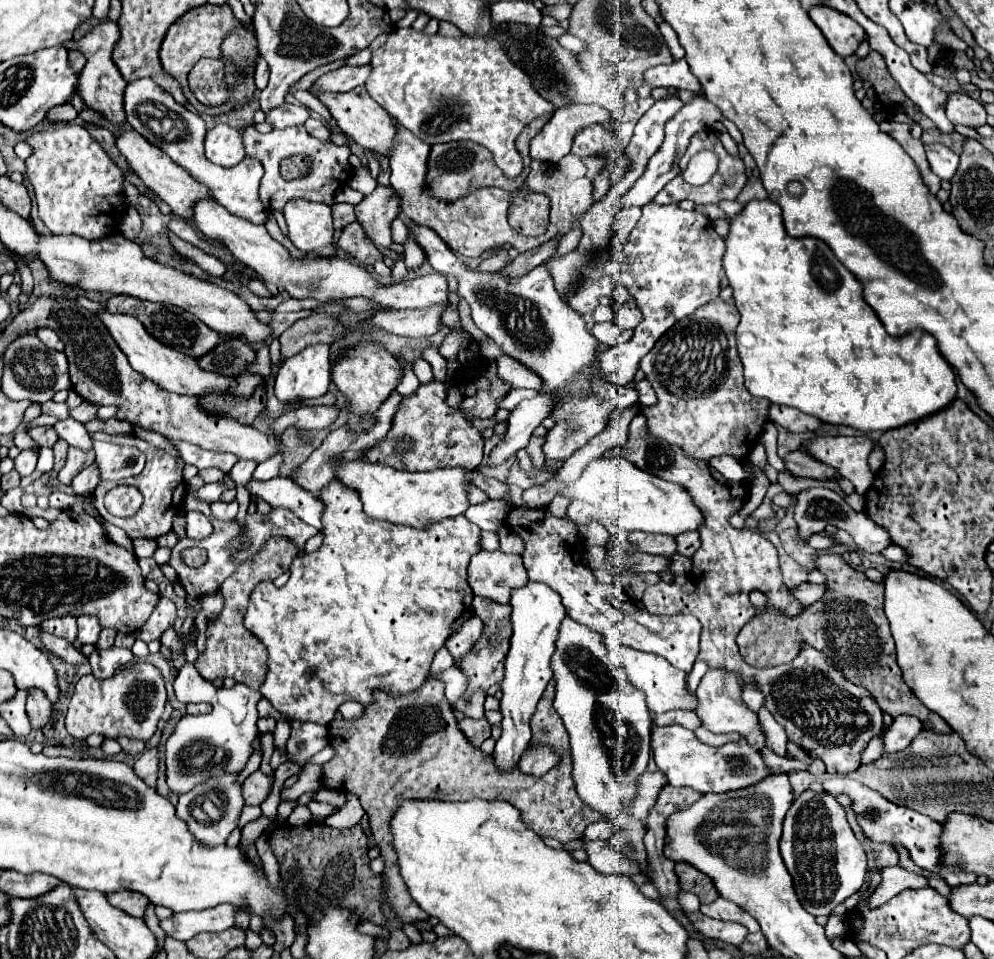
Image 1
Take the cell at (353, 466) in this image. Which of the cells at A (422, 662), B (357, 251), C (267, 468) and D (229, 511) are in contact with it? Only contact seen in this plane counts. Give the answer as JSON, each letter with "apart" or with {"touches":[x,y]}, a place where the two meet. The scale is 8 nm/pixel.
{"A":{"touches":[389,520]},"B":"apart","C":"apart","D":"apart"}

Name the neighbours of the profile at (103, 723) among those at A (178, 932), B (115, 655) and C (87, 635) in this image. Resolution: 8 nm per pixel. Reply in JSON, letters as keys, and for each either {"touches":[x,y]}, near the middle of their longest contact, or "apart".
{"A":"apart","B":{"touches":[113,674]},"C":"apart"}

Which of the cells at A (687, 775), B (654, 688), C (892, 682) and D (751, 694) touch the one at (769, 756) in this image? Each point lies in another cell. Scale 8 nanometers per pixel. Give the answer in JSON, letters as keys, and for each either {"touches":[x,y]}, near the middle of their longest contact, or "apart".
{"A":{"touches":[766,762]},"B":"apart","C":"apart","D":"apart"}

